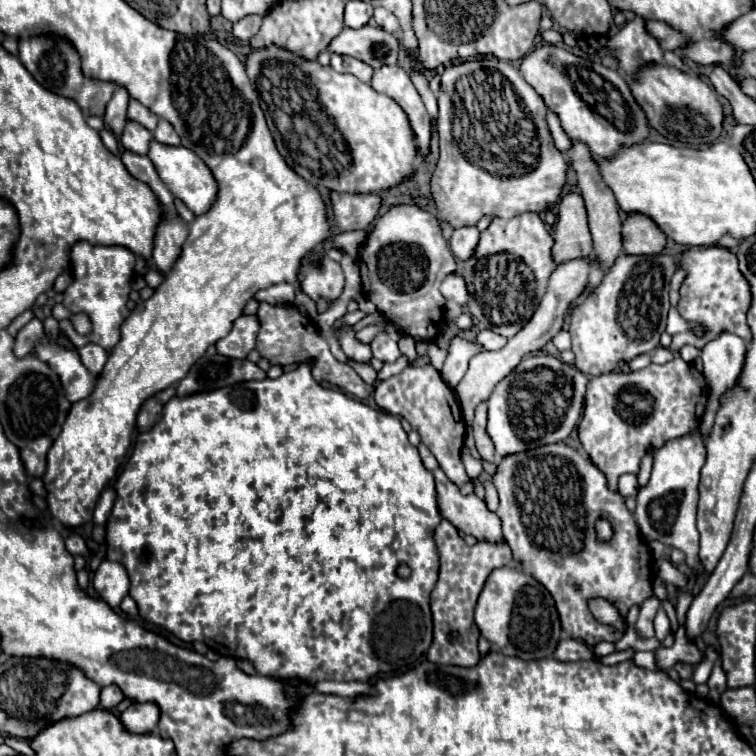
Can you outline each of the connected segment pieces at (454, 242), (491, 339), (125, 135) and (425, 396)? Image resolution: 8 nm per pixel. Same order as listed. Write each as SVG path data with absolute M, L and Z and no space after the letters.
M464 226L464 228L456 228L452 232L450 238L450 250L456 258L460 260L468 260L474 254L474 248L478 244L480 232L476 226Z
M482 330L480 336L478 336L478 342L486 348L486 350L500 350L504 348L504 344L508 342L504 336L492 332L492 330Z
M128 122L122 132L122 146L134 154L146 156L152 142L152 132L136 122Z
M432 364L408 366L398 376L392 376L388 380L378 382L376 390L374 390L374 400L382 410L386 410L394 416L402 416L410 422L410 426L420 434L422 442L436 456L444 474L456 486L462 486L468 480L464 466L462 466L462 460L460 460L466 424L464 424L460 406L456 402L456 396L452 394L450 386L442 380L440 372Z

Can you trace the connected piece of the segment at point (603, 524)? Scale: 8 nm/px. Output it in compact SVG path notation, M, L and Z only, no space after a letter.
M608 518L596 520L596 534L598 534L598 540L600 540L600 542L610 542L610 540L612 540L614 528L612 528L612 524L610 524Z

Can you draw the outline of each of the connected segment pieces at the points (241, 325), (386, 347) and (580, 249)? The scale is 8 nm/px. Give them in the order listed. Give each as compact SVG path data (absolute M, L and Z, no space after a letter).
M240 316L240 318L236 318L230 334L216 342L218 354L228 356L228 358L244 360L248 356L248 352L254 350L258 330L260 330L260 326L258 326L256 316Z
M380 332L376 334L376 338L370 343L372 355L382 362L396 362L396 358L400 356L400 350L398 350L398 344L386 334L386 332Z
M570 192L560 200L554 240L556 242L552 248L552 256L556 262L592 254L592 236L588 230L586 208L580 194Z

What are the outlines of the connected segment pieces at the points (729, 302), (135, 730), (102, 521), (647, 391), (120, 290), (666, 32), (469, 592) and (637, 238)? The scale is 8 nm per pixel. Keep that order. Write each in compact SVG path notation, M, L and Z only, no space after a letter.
M720 246L690 248L682 254L680 266L688 272L688 278L684 280L684 284L680 288L678 312L684 320L702 326L704 332L700 336L692 330L674 334L670 350L680 352L680 348L686 344L702 348L708 340L712 340L720 332L724 332L724 330L730 332L730 326L734 328L732 330L734 334L738 334L744 342L750 342L750 330L746 326L746 312L750 308L750 288L738 270L736 256L730 250L720 248Z
M134 702L120 714L120 720L122 720L124 728L132 734L144 734L144 732L150 734L156 730L156 724L158 724L156 710L158 710L158 706L152 702L146 702L146 704Z
M107 488L103 491L94 508L94 514L92 515L93 522L96 525L105 525L107 523L115 499L116 492L113 488Z
M680 356L666 364L650 364L638 372L610 372L590 380L582 422L580 442L592 462L604 472L608 488L618 492L618 478L626 472L636 474L646 450L660 448L668 438L694 430L704 414L708 400L706 380Z
M78 242L72 248L72 282L64 290L64 306L74 312L86 312L92 320L92 332L88 336L80 336L70 320L60 320L62 334L76 346L82 348L84 344L100 344L106 352L110 352L120 340L120 324L130 314L126 308L128 294L130 294L130 278L134 270L134 254L122 246L92 246L88 242Z
M646 20L646 30L650 36L654 36L660 44L662 50L676 50L680 46L686 44L684 34L672 30L666 22L658 22L658 20Z
M444 528L436 530L436 544L440 552L440 578L430 596L434 616L434 642L428 650L428 660L434 664L474 666L480 660L480 652L476 648L480 630L474 622L474 606L490 572L498 566L512 566L512 552L508 544L460 544L460 538L446 538Z
M632 212L622 224L622 240L626 254L660 254L666 246L666 236L656 228L650 216Z

